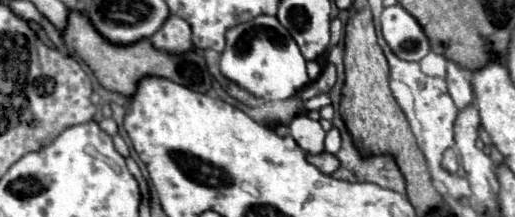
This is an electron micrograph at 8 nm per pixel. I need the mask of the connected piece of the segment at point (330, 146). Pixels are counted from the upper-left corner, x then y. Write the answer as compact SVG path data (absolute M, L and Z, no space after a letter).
M333 127L329 133L327 133L327 139L325 139L325 151L327 153L337 153L341 147L341 137L339 137L339 131Z

